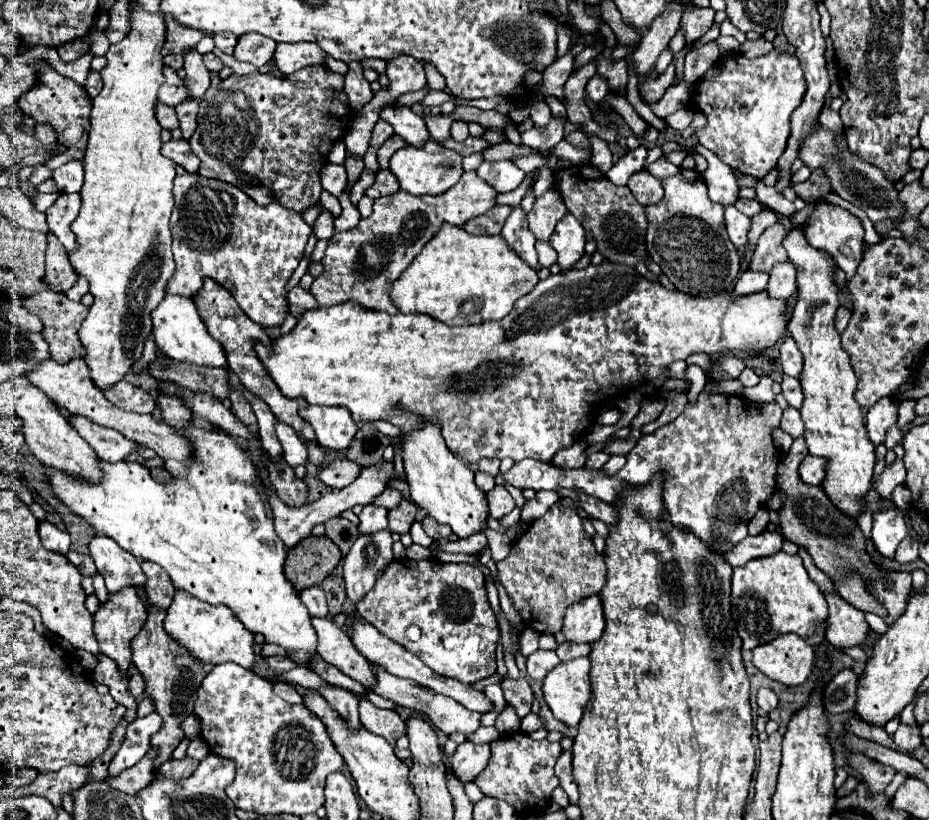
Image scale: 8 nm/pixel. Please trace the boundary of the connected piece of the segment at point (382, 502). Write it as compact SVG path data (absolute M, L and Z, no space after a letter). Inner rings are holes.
M390 488L390 490L384 490L384 494L380 494L380 498L376 498L376 502L374 502L374 504L378 504L378 506L384 506L384 508L392 510L392 508L396 508L396 506L398 506L398 502L400 502L400 500L402 500L402 494L400 494L398 490Z

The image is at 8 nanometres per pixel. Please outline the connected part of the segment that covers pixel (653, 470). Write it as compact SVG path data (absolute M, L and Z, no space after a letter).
M708 390L700 392L698 402L692 406L688 404L686 410L670 424L658 428L656 432L642 436L634 450L628 454L624 468L620 468L616 474L608 474L604 470L588 470L588 468L560 468L548 462L540 462L534 458L528 458L524 462L516 462L508 472L502 474L502 478L512 484L518 490L532 488L532 490L576 490L582 494L588 494L592 498L598 498L606 504L618 506L622 498L624 486L646 486L650 484L654 474L664 476L664 508L666 516L674 526L690 530L696 538L700 538L710 550L718 554L726 554L732 550L738 542L746 538L746 524L752 520L752 516L764 506L764 502L774 494L776 490L776 468L782 458L780 450L776 450L772 442L772 428L780 424L782 408L778 404L764 404L764 408L758 412L756 402L750 402L746 398L728 396L728 394L708 394Z

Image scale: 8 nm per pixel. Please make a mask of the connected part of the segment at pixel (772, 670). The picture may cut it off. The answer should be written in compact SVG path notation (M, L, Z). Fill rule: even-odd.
M784 634L752 650L752 664L784 686L804 684L814 668L814 648L796 634Z

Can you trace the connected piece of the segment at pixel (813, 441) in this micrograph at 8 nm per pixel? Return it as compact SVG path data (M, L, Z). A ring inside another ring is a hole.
M802 226L788 232L784 248L798 270L798 302L788 324L788 334L796 340L804 356L804 370L800 376L804 390L804 404L800 408L804 438L812 456L826 458L826 476L820 488L842 514L858 520L858 516L868 510L866 494L872 488L876 452L864 428L862 408L854 400L858 378L850 366L850 358L840 346L840 334L836 334L834 328L834 314L840 306L838 286L832 282L836 264L828 254L806 242Z

